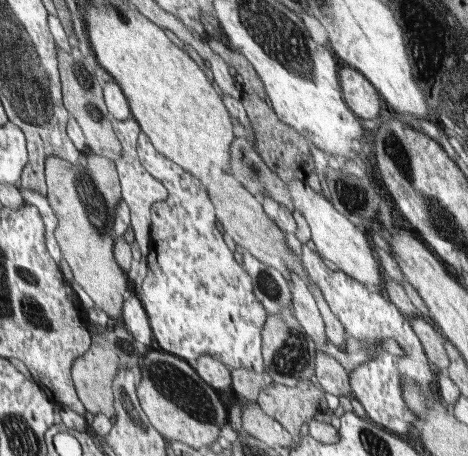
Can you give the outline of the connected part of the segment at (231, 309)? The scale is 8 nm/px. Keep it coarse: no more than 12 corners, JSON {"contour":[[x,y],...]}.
{"contour":[[143,131],[157,349],[263,373],[265,308],[205,186]]}

